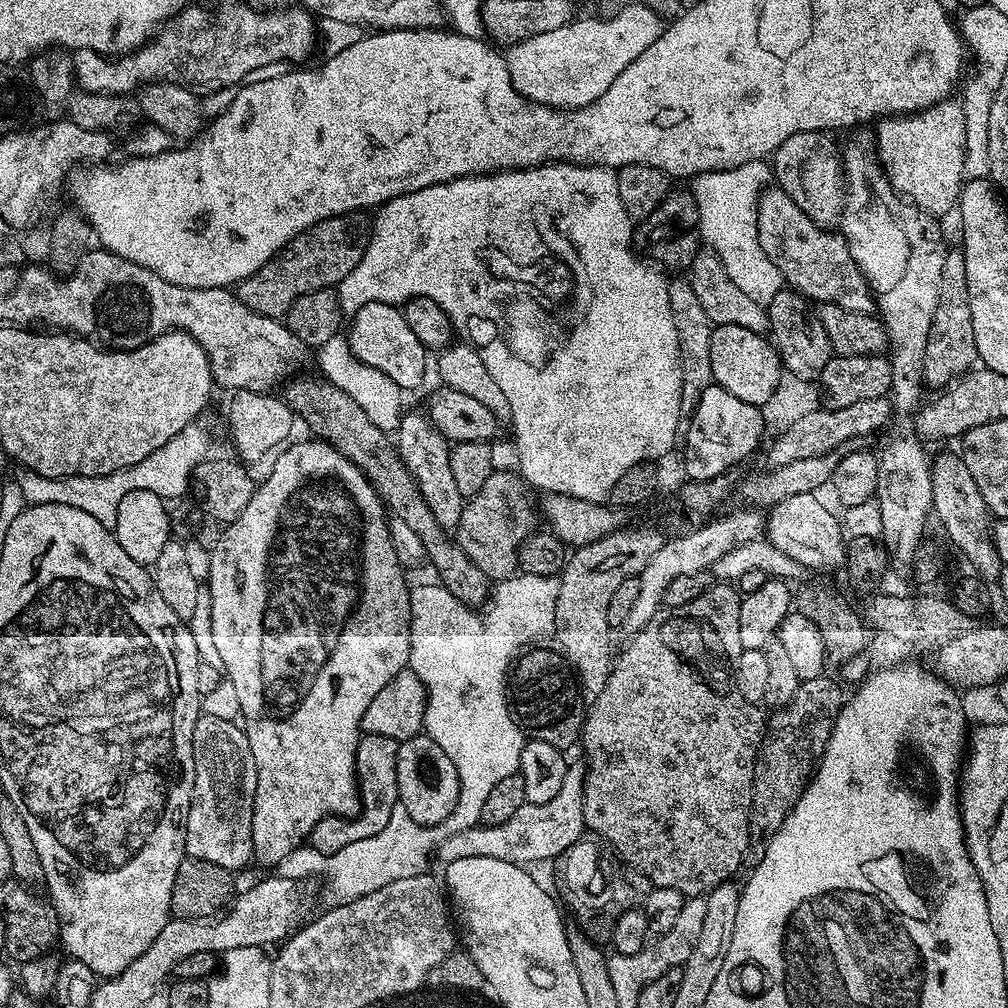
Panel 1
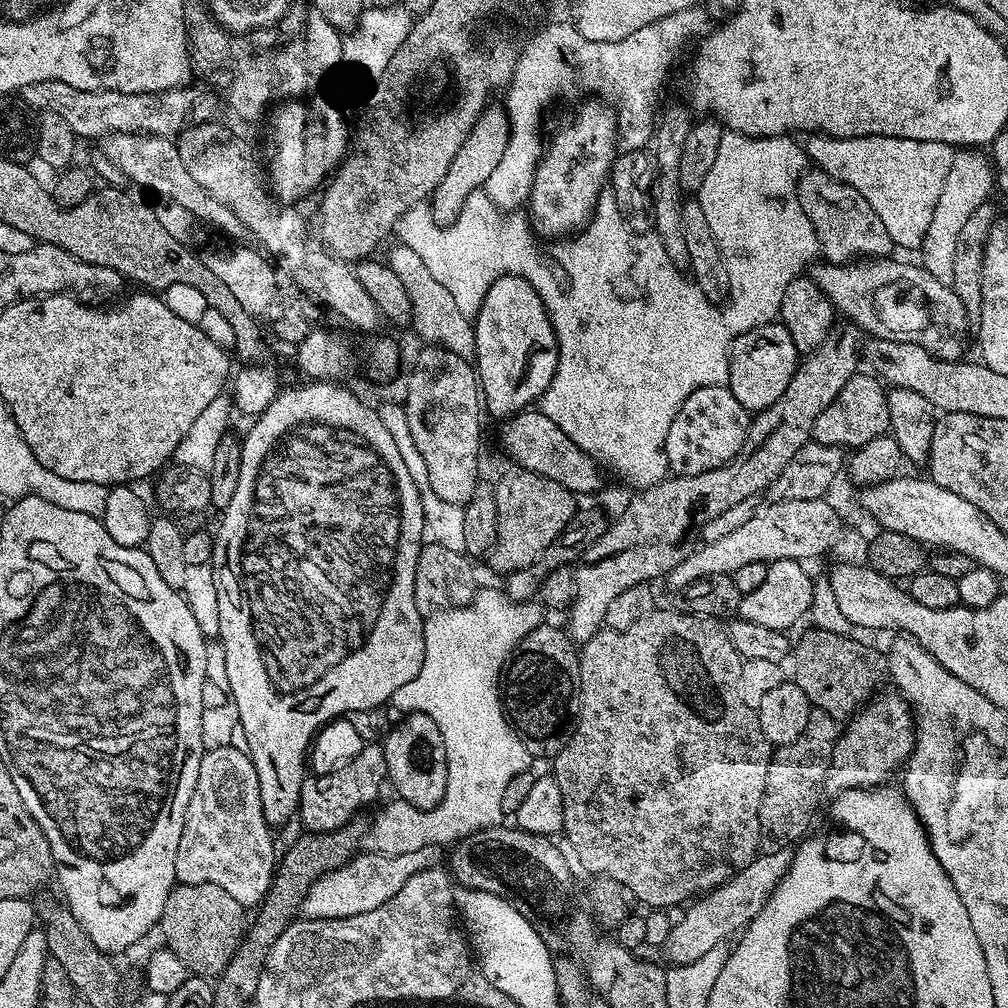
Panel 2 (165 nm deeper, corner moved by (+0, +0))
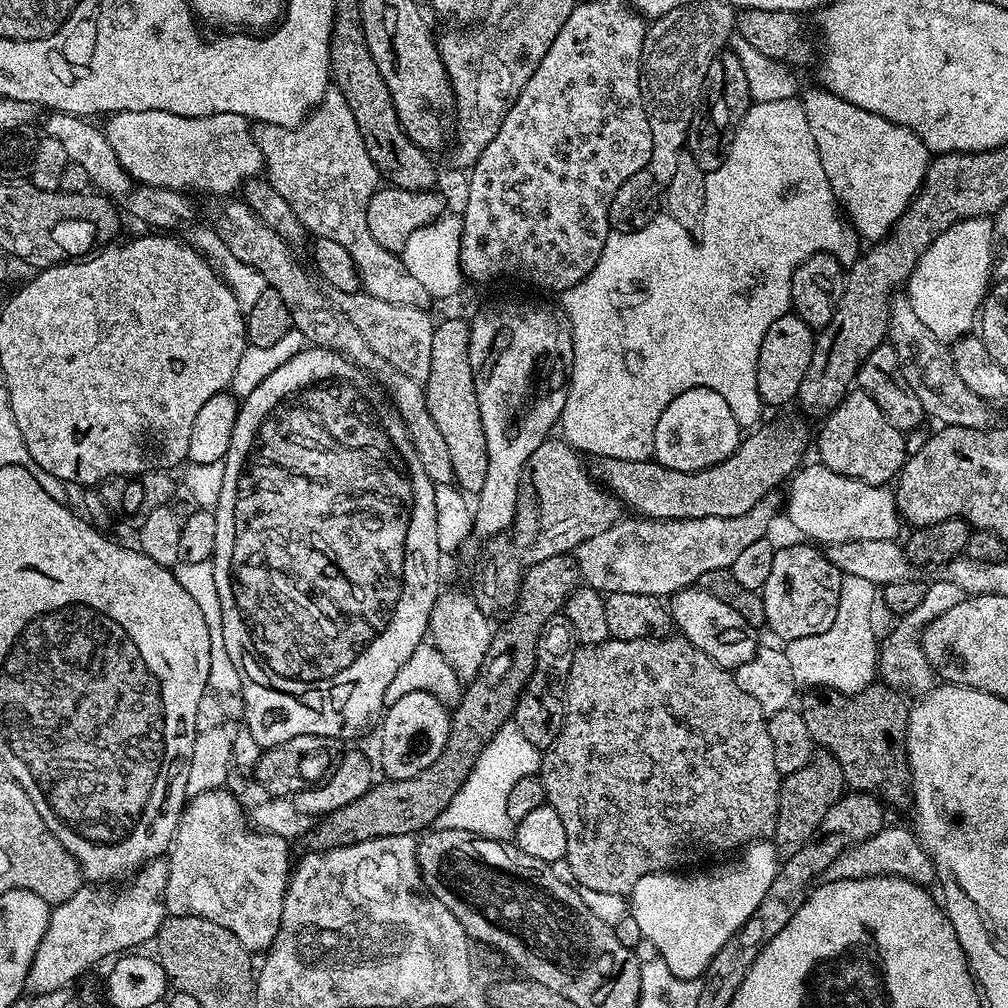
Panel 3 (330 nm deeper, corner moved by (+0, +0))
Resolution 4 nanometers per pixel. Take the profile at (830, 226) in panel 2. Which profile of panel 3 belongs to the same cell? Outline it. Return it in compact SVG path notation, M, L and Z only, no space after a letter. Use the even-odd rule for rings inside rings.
M896 294L888 301L888 339L898 354L898 366L902 370L902 378L910 382L910 390L918 394L918 402L922 402L925 413L943 426L970 426L971 428L987 428L993 423L989 401L978 398L962 378L958 378L958 370L954 370L952 353L949 345L939 340L930 329L914 314L914 306L910 306L907 295Z

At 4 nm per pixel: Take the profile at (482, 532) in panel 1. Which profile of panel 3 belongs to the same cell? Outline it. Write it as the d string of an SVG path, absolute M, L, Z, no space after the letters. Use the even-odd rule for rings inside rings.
M563 438L544 440L542 446L538 446L538 450L530 454L530 458L526 458L522 482L518 486L518 506L510 529L512 544L516 547L516 556L521 565L546 562L546 558L571 553L579 544L586 542L586 538L594 538L594 534L610 530L610 526L621 519L620 501L593 479L586 464L584 468L584 460L585 457Z

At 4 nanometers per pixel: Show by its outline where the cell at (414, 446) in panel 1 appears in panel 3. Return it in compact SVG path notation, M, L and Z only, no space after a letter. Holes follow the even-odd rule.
M467 319L465 320L444 320L436 324L434 330L434 343L430 353L430 374L427 380L423 381L424 393L426 394L426 406L430 410L430 418L434 418L434 422L438 426L438 431L442 433L442 438L446 442L446 447L450 450L450 466L454 468L454 484L461 492L465 494L475 494L482 490L482 485L486 479L486 434L482 434L482 418L478 410L478 394L474 386L474 374L470 366L470 324Z

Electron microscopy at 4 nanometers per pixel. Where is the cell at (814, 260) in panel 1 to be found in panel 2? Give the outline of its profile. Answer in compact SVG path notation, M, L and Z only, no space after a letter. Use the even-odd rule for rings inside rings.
M860 258L855 262L834 264L816 262L811 265L813 282L830 298L833 309L844 315L845 321L855 324L863 333L877 340L890 342L914 342L922 350L930 350L939 360L963 360L968 348L968 315L962 298L954 291L951 283L934 278L919 263L907 264L897 258Z

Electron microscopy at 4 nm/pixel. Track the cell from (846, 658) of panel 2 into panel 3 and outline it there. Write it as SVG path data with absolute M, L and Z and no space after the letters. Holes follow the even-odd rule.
M873 682L859 692L841 694L808 690L798 700L813 745L831 752L844 771L844 782L857 792L879 794L889 805L905 803L910 792L908 775L908 710L901 693L883 682Z

